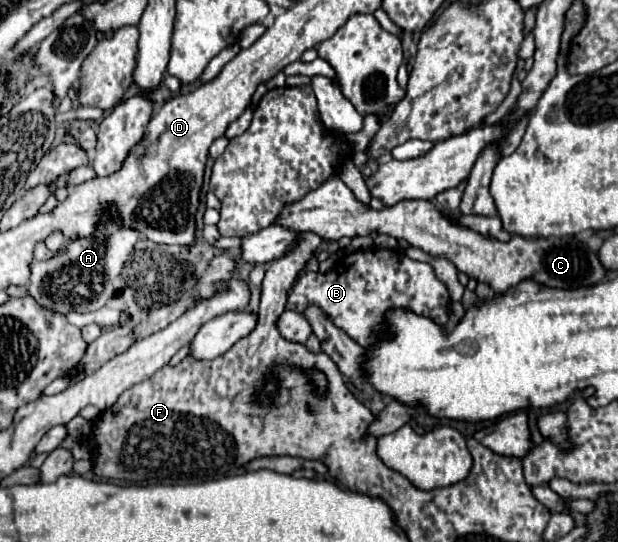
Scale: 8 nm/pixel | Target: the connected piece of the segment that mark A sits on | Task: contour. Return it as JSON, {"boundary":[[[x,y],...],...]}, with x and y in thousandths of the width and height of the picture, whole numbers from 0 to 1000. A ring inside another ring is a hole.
{"boundary":[[[176,384],[170,402],[163,402],[163,417],[157,417],[157,424],[144,439],[108,443],[105,461],[95,472],[86,472],[70,483],[53,480],[53,491],[47,491],[50,509],[40,535],[50,550],[57,550],[66,568],[86,572],[89,579],[160,572],[186,542],[183,517],[196,506],[199,487],[212,472],[222,443],[222,424],[196,417],[196,406]],[[95,513],[108,513],[108,520]]]}

